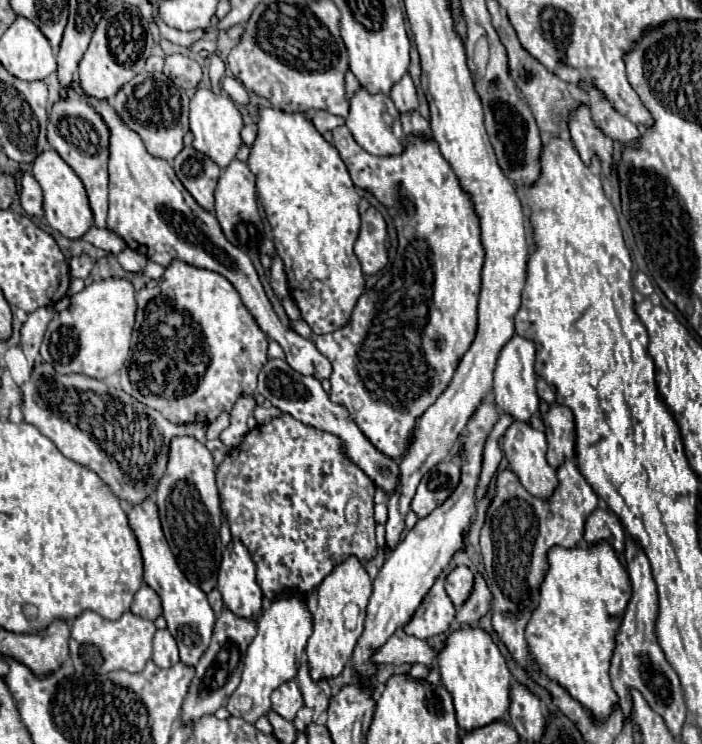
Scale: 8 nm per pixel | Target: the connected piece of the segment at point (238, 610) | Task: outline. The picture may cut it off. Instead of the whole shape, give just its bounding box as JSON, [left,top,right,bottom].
[218,540,262,618]

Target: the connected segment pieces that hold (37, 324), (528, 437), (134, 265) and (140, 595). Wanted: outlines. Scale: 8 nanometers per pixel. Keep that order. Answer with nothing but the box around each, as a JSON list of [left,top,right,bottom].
[[20,306,56,364],[502,420,558,498],[118,246,146,272],[130,584,162,620]]

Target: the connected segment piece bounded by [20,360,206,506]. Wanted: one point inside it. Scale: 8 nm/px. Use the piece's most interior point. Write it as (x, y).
(126, 444)

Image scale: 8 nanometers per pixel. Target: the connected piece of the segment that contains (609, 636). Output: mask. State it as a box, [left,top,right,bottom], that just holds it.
[526,542,630,722]

